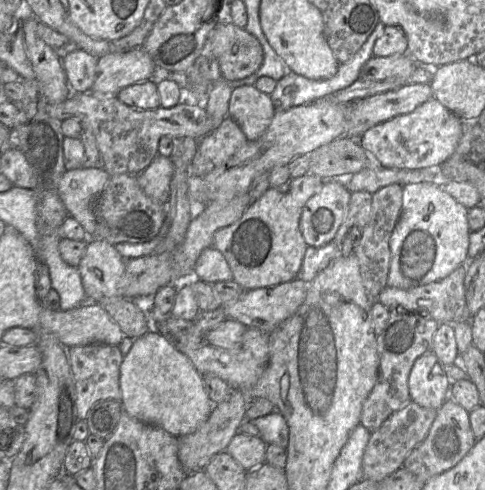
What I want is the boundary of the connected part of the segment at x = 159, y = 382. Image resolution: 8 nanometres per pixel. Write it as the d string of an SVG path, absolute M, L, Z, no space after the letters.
M152 328L135 338L131 349L123 357L119 383L120 402L126 414L160 427L175 437L195 432L208 419L214 406L205 391L202 375L190 359Z

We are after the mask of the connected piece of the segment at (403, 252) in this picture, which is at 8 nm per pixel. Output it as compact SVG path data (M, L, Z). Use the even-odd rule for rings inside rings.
M440 184L403 186L402 211L390 238L387 286L410 289L441 280L468 262L468 211Z

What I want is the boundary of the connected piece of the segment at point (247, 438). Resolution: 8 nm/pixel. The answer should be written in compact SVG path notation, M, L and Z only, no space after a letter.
M238 432L231 439L226 451L248 471L266 462L267 445L261 437Z

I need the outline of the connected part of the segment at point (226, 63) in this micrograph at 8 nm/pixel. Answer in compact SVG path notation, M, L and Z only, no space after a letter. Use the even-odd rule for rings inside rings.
M232 21L217 23L209 32L201 54L208 58L214 57L219 64L221 77L227 81L244 79L260 67L263 61L263 50L259 41L244 28L236 26Z

